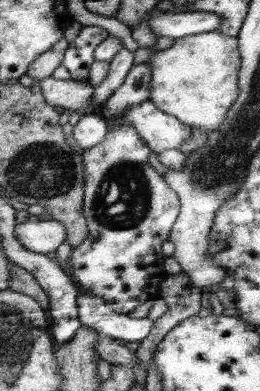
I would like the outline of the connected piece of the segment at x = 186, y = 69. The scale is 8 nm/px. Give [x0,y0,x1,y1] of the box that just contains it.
[149,31,242,130]

